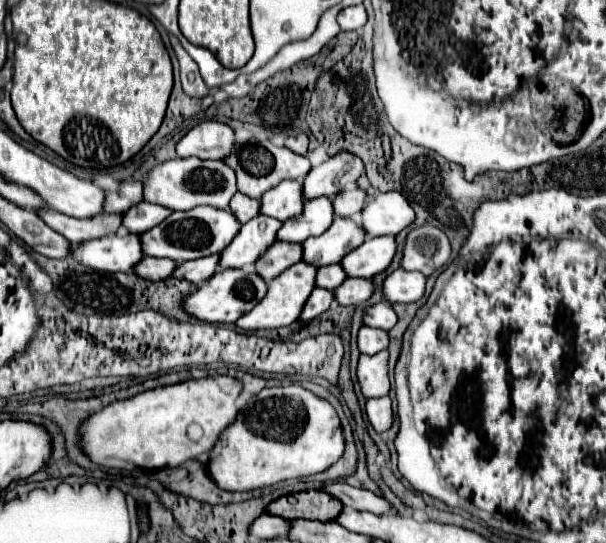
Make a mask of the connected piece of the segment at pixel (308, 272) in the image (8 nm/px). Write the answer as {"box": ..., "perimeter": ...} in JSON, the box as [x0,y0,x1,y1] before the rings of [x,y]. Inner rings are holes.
{"box":[236,262,318,330],"perimeter":[[[306,262],[290,266],[286,272],[282,272],[278,278],[270,282],[270,292],[266,294],[266,300],[262,300],[262,304],[256,304],[246,316],[238,318],[236,326],[242,330],[260,330],[260,328],[282,328],[296,322],[302,314],[308,296],[316,288],[316,272],[318,268]]]}

